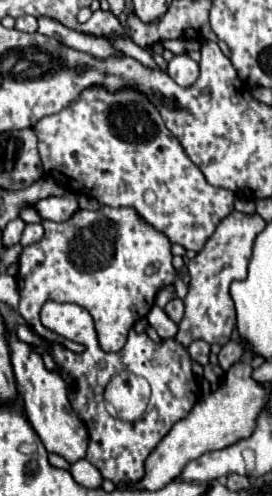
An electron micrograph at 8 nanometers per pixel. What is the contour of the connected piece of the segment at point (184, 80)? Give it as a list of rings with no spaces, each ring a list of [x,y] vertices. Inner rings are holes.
[[[178,54],[174,56],[168,66],[166,66],[166,72],[168,76],[180,84],[180,86],[192,86],[196,80],[198,80],[198,74],[200,74],[200,68],[198,68],[198,62],[194,62],[190,56],[186,54]]]

